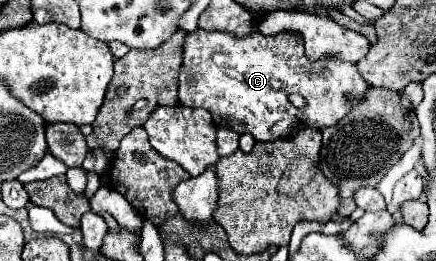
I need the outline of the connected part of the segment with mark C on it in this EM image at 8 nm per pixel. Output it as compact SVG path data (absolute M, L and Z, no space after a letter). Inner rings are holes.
M197 29L187 35L183 49L185 79L179 85L179 103L185 107L203 107L211 113L217 127L227 127L235 133L249 133L255 141L287 139L305 127L331 127L353 109L355 101L347 99L347 95L363 99L369 89L355 63L343 61L341 57L323 57L319 61L307 59L303 37L299 33L277 33L273 37L265 37L259 31L253 31L247 37L237 37L227 31ZM293 93L299 93L305 99L305 107L299 109L289 101Z

